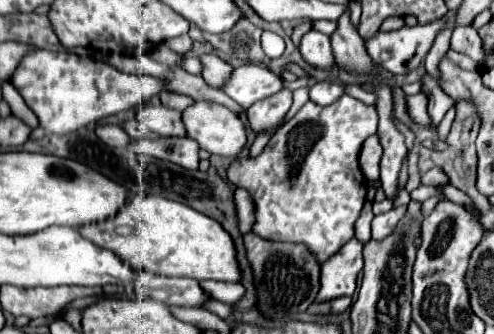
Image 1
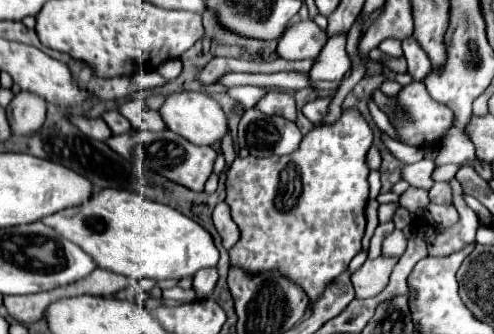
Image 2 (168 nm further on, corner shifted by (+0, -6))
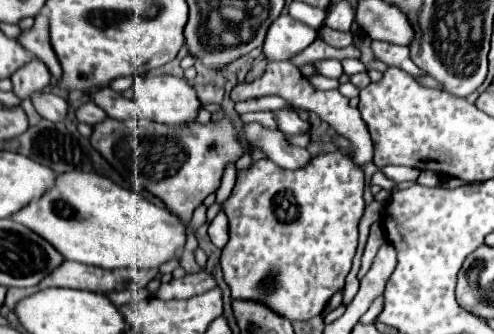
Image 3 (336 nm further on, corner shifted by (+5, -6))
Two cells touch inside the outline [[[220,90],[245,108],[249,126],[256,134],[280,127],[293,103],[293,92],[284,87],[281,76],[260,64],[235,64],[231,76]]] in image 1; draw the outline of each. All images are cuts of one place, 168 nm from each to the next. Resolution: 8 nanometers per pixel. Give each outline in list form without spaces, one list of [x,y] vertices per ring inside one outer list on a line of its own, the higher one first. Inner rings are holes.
[[[244,62],[234,65],[231,76],[220,90],[247,110],[257,101],[273,96],[283,86],[281,76],[267,66]]]
[[[284,86],[273,96],[257,101],[245,112],[250,128],[259,134],[280,127],[292,103],[293,92]]]

